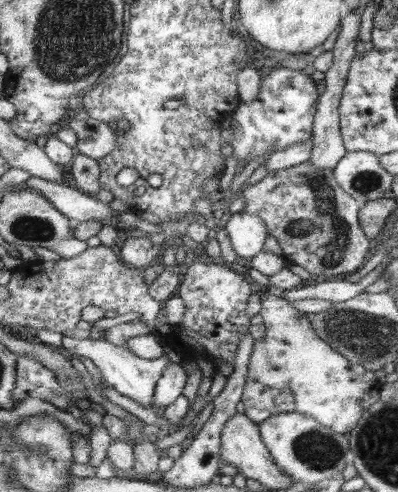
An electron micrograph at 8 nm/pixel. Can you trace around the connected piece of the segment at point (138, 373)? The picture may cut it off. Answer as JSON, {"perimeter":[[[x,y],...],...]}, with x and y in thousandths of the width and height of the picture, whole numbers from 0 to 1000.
{"perimeter":[[[166,683],[158,687],[156,707],[166,717],[178,717],[186,724],[214,724],[214,728],[224,728],[249,748],[249,756],[259,762],[264,776],[294,793],[294,797],[302,797],[309,805],[332,809],[369,829],[384,829],[382,813],[394,774],[405,768],[425,738],[460,734],[457,720],[437,709],[435,699],[420,691],[407,697],[412,717],[389,730],[354,728],[319,705],[286,701],[264,689],[236,691],[229,685],[198,689]]]}

